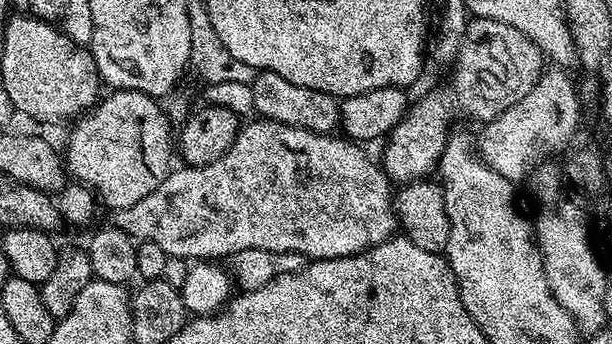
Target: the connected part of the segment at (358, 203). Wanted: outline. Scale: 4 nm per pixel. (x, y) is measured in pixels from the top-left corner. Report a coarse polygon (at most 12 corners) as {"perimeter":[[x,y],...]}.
{"perimeter":[[269,119],[112,225],[175,260],[394,237],[358,143]]}

